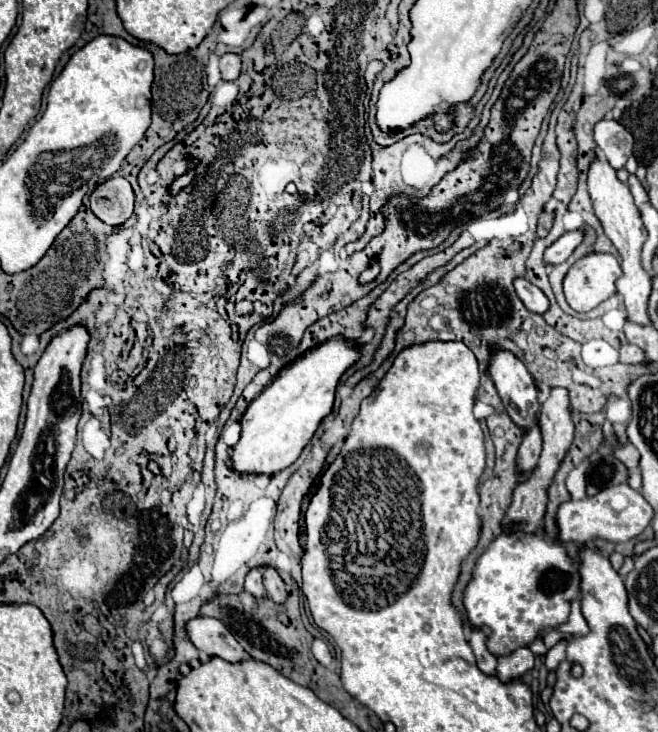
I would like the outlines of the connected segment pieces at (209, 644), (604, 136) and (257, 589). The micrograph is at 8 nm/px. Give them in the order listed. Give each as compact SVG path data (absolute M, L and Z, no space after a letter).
M196 617L196 619L188 621L186 629L188 629L192 643L200 651L208 653L210 657L220 657L230 663L240 663L240 661L248 659L248 653L240 647L240 643L234 639L234 635L218 619Z
M606 117L594 127L594 139L600 155L618 171L626 165L634 149L632 135L614 119Z
M252 569L246 577L246 591L252 593L256 599L262 599L266 595L266 589L262 585L262 569Z

